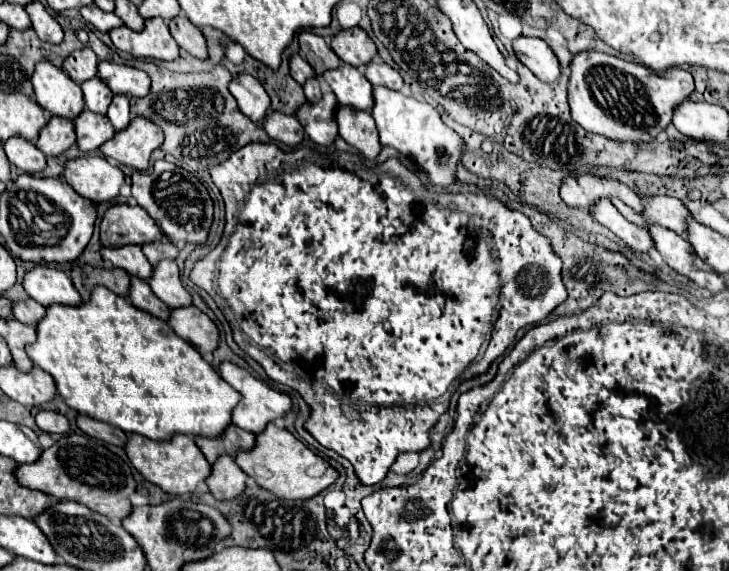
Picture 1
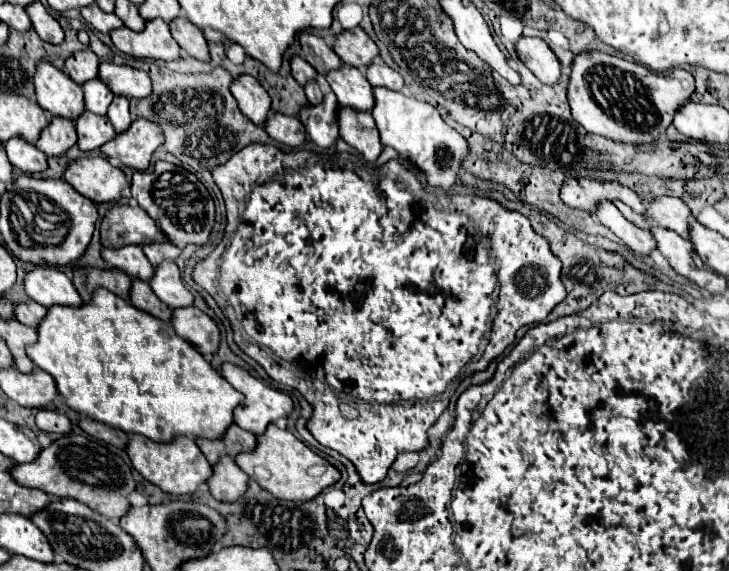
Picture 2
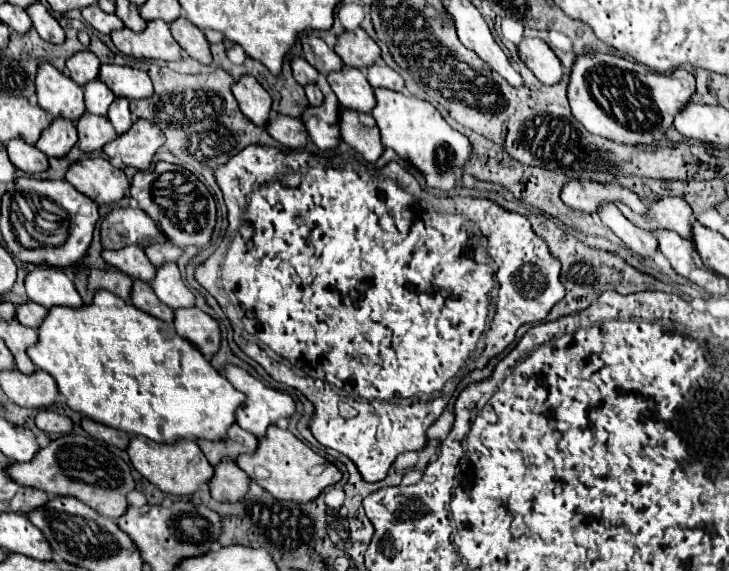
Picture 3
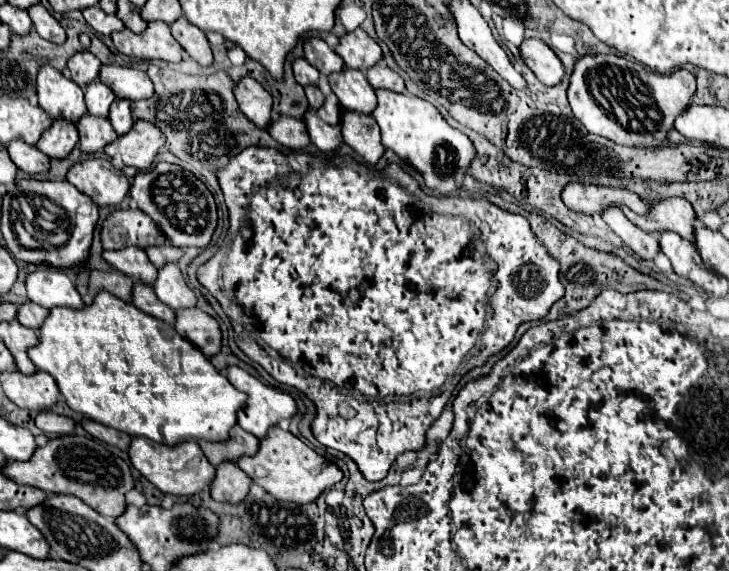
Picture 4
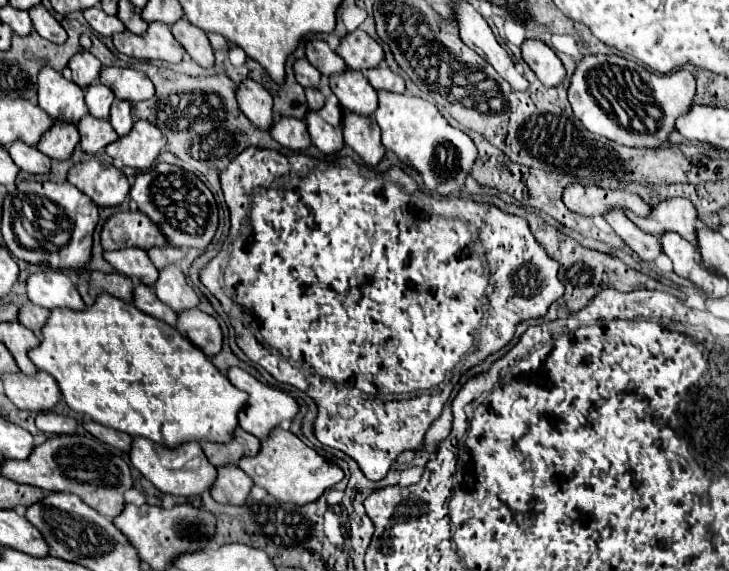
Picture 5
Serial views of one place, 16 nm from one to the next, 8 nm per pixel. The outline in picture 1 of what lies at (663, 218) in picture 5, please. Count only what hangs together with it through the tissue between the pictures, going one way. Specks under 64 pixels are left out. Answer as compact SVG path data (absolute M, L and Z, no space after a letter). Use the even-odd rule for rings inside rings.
M670 196L648 198L642 214L636 214L632 208L628 208L618 198L612 200L612 204L622 212L624 218L628 218L632 224L636 224L640 228L648 228L648 224L656 224L656 226L674 230L676 234L682 234L682 236L684 236L684 228L688 228L688 218L692 218L686 204L682 200L670 198Z

